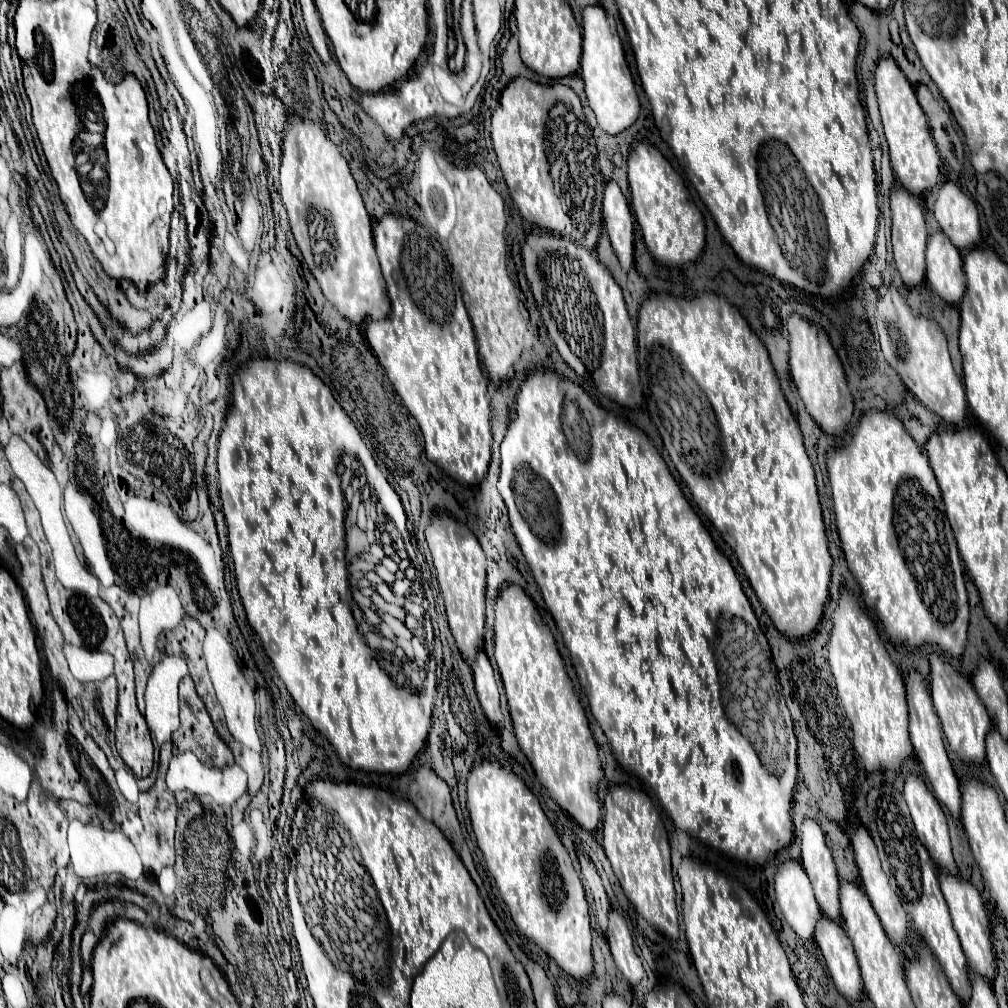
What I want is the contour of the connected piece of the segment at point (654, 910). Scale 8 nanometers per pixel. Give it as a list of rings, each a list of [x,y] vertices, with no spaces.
[[[612,786],[604,798],[604,822],[602,822],[602,848],[610,866],[630,900],[636,912],[660,934],[666,938],[678,938],[678,910],[676,910],[676,892],[674,892],[674,878],[670,866],[670,846],[664,828],[660,826],[658,810],[654,808],[652,800],[642,790],[632,790],[630,786]]]

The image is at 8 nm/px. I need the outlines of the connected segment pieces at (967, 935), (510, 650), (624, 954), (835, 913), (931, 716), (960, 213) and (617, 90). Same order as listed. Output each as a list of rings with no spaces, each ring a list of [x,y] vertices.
[[[940,874],[938,876],[940,880],[940,888],[942,888],[942,894],[948,902],[948,908],[950,908],[950,916],[952,916],[952,922],[954,922],[954,930],[958,932],[958,938],[960,938],[960,944],[962,944],[962,950],[966,954],[966,960],[968,960],[968,968],[976,974],[980,974],[986,982],[992,982],[994,976],[996,976],[996,956],[992,952],[992,940],[990,940],[990,922],[988,922],[988,914],[986,914],[986,906],[980,898],[980,892],[968,884],[968,882],[962,882],[954,876],[946,876],[946,874]]]
[[[516,584],[506,586],[498,594],[494,634],[494,656],[502,674],[514,734],[522,752],[530,760],[536,778],[548,790],[550,798],[584,830],[596,832],[602,810],[596,794],[602,776],[598,746],[590,732],[584,708],[574,694],[552,632],[542,622],[534,602]]]
[[[610,910],[610,924],[606,930],[606,940],[610,946],[612,958],[616,962],[616,968],[634,988],[642,980],[644,968],[642,968],[640,958],[634,952],[634,944],[632,944],[632,936],[626,926],[626,920],[616,910]]]
[[[810,818],[802,822],[802,868],[814,886],[814,896],[822,914],[834,922],[840,922],[840,880],[834,868],[832,852],[824,842],[820,826]]]
[[[910,672],[906,678],[906,696],[908,696],[908,710],[910,710],[910,740],[914,746],[914,754],[920,760],[926,778],[932,784],[932,792],[936,796],[936,800],[948,808],[950,816],[954,820],[960,818],[960,788],[958,788],[958,780],[956,774],[952,770],[952,764],[948,760],[946,748],[944,748],[944,734],[938,722],[938,716],[934,712],[932,706],[932,698],[928,692],[926,682],[922,680],[922,676],[918,672]]]
[[[954,182],[942,184],[934,204],[934,216],[942,232],[950,238],[950,242],[954,242],[958,250],[974,248],[978,244],[978,208]]]
[[[586,6],[582,14],[582,60],[580,60],[580,76],[584,80],[584,90],[588,98],[588,106],[596,114],[598,126],[606,134],[620,134],[628,126],[632,126],[640,114],[640,102],[634,90],[634,82],[630,76],[630,68],[624,58],[624,50],[620,40],[612,34],[608,16],[602,6]]]

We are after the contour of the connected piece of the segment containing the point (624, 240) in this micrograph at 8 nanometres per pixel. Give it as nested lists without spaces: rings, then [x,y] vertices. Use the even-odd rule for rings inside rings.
[[[608,182],[604,190],[604,206],[602,206],[602,220],[604,228],[610,236],[614,254],[618,256],[618,262],[622,270],[632,268],[632,238],[634,238],[634,218],[628,206],[628,200],[620,192],[620,186],[616,182]]]

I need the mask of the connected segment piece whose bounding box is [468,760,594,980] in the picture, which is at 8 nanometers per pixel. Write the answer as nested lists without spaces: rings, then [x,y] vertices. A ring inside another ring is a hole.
[[[482,760],[474,764],[468,776],[468,812],[472,830],[476,834],[478,848],[484,854],[488,872],[492,874],[496,888],[510,910],[516,928],[534,944],[538,944],[568,976],[586,980],[594,974],[592,968],[592,934],[590,934],[590,912],[584,898],[584,888],[578,874],[572,868],[570,856],[562,846],[558,834],[548,822],[540,808],[538,798],[526,788],[522,778],[504,770],[496,760]]]

